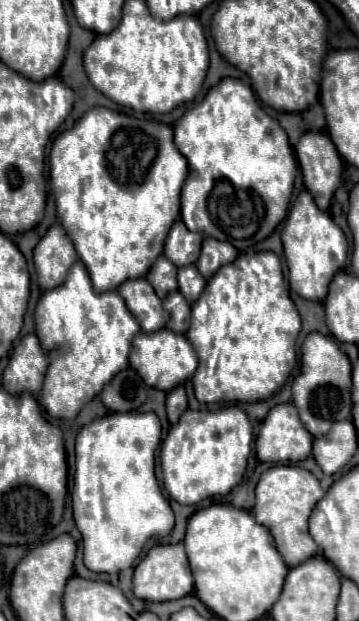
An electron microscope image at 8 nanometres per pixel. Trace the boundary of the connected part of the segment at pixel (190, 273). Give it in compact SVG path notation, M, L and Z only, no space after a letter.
M195 266L179 268L177 282L179 282L179 292L187 298L187 302L195 302L205 288L205 278L201 278L201 274Z

